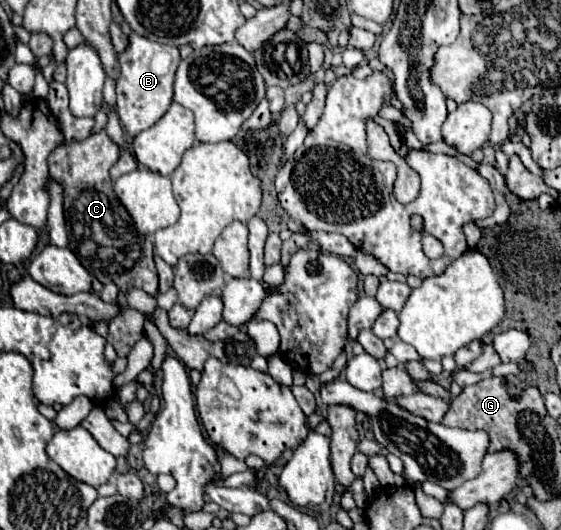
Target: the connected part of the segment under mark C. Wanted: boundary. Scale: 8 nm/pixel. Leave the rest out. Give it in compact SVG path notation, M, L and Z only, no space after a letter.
M106 129L90 135L84 141L62 141L48 159L50 165L50 175L64 183L64 217L68 225L68 235L70 235L70 245L68 249L74 251L74 255L80 259L80 263L102 283L116 283L120 291L128 293L130 289L142 289L148 295L156 297L158 295L158 273L152 261L152 251L144 251L144 237L136 231L132 217L124 209L124 205L118 201L112 181L110 181L110 167L118 161L122 147L116 145Z

